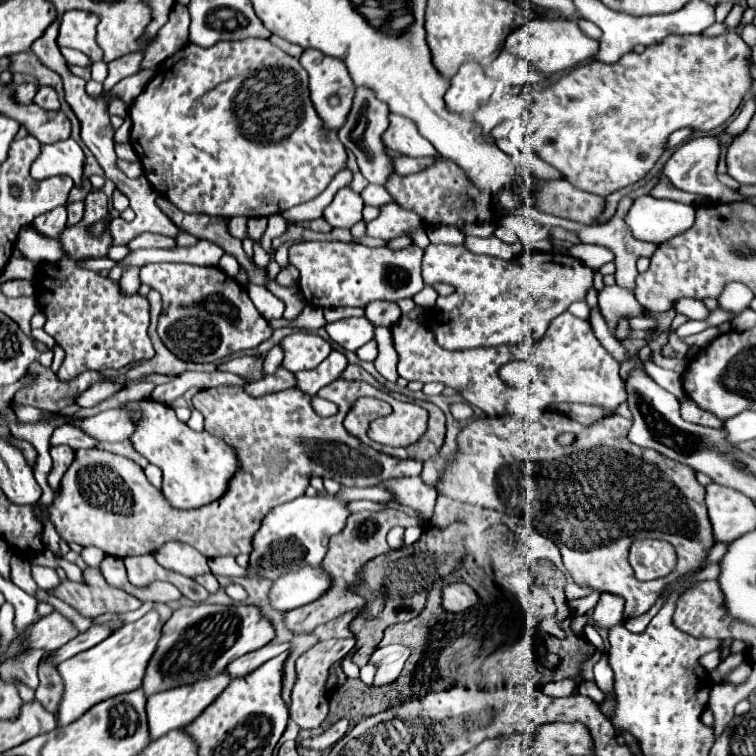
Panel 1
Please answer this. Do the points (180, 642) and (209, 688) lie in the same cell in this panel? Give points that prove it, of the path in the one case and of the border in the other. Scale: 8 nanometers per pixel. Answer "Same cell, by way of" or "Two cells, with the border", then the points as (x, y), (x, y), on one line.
Two cells, with the border (147, 698), (154, 693), (193, 685), (198, 681), (211, 679), (225, 672)

